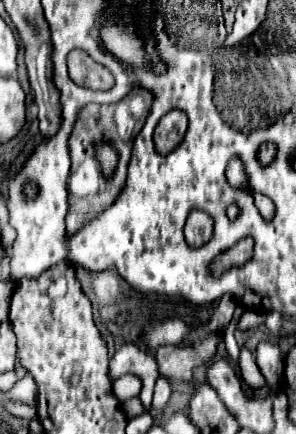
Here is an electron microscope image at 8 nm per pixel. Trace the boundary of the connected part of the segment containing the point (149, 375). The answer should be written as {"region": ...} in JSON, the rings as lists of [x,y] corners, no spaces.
{"region":[[[126,341],[110,359],[110,375],[118,379],[126,373],[134,373],[142,380],[143,387],[139,397],[146,411],[149,411],[154,386],[160,376],[155,357],[138,347],[138,343]]]}

